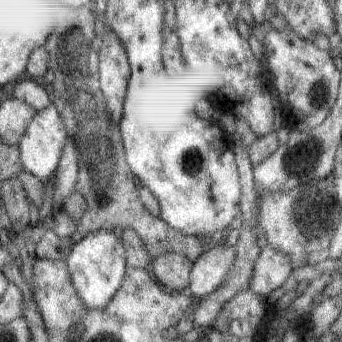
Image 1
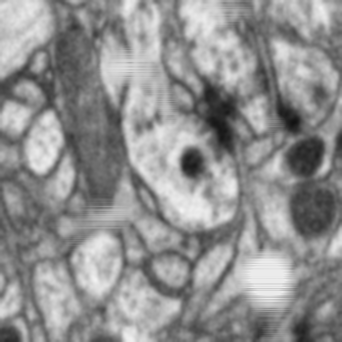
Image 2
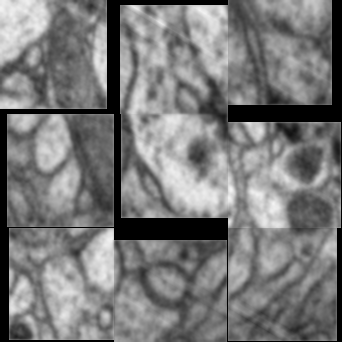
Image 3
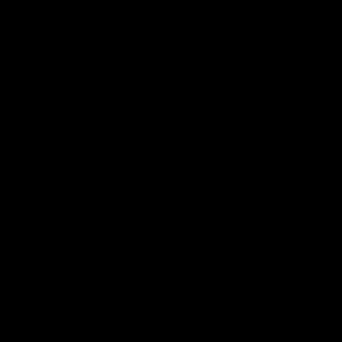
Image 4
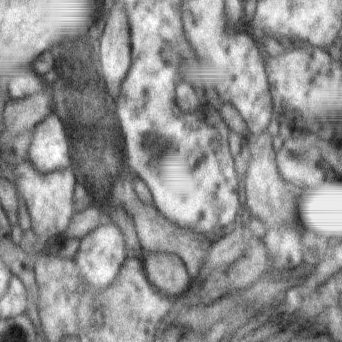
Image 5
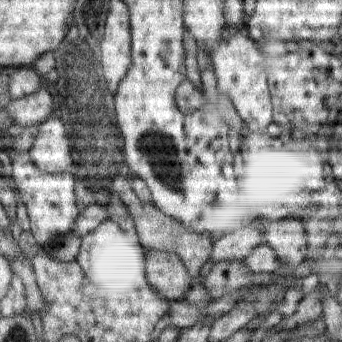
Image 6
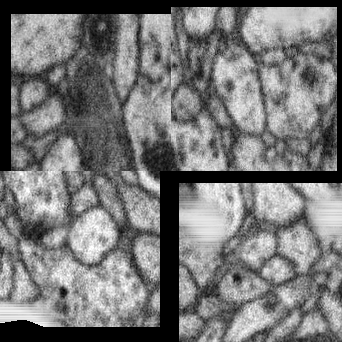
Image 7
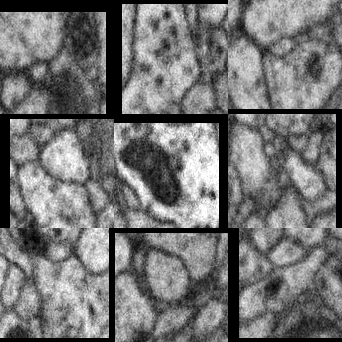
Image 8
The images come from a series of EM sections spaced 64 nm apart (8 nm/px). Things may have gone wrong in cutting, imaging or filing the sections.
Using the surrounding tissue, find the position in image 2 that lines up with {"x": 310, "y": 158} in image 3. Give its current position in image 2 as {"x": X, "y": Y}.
{"x": 312, "y": 150}

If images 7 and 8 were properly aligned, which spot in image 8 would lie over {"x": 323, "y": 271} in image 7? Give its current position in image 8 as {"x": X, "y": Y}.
{"x": 327, "y": 255}

